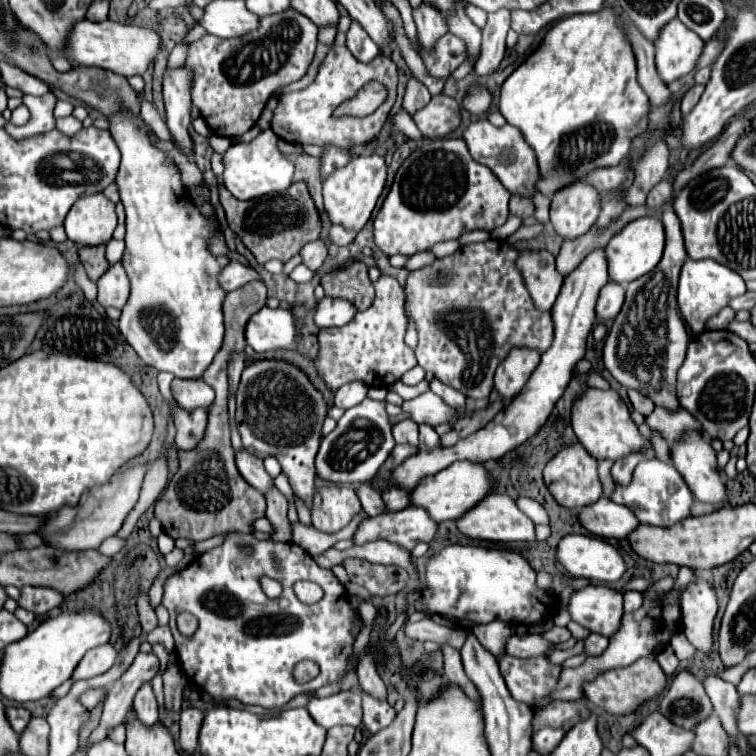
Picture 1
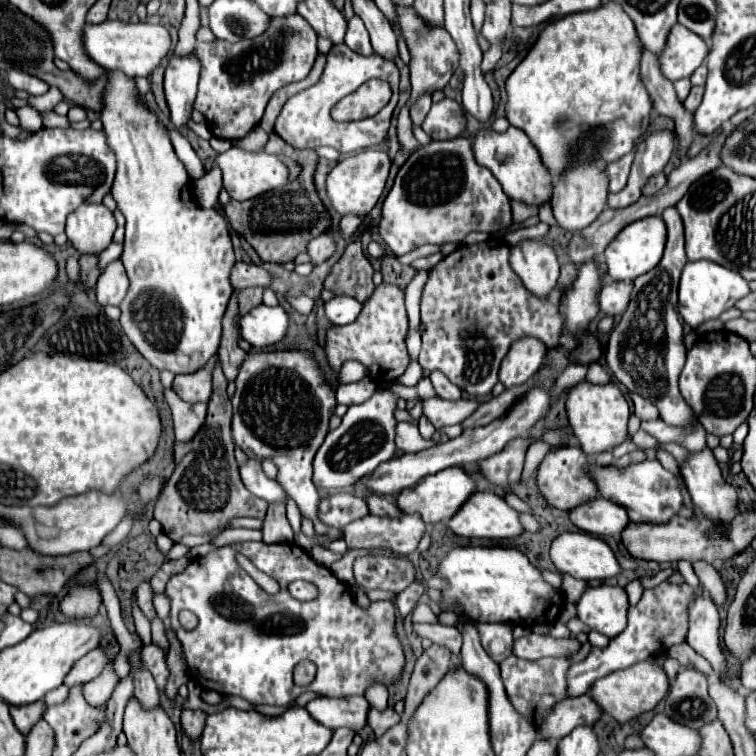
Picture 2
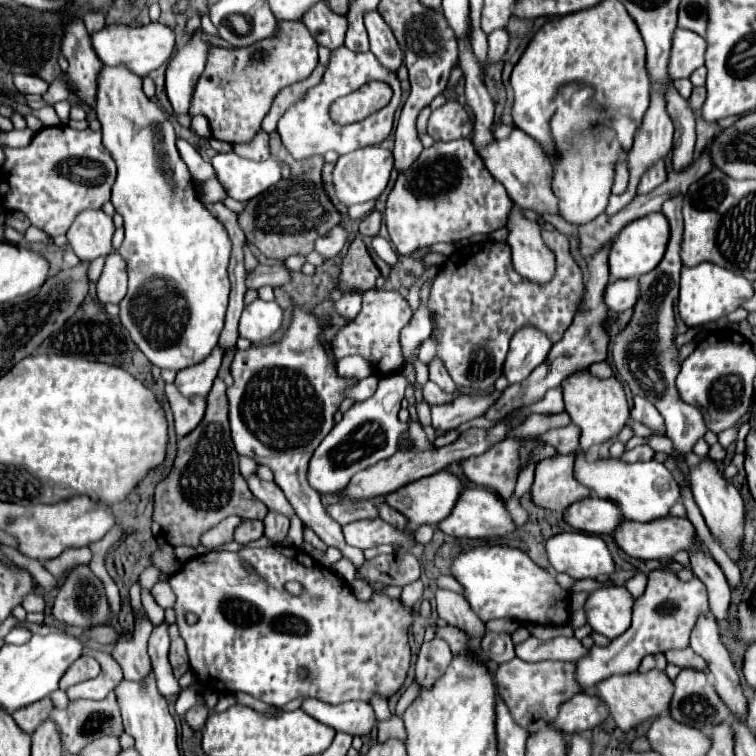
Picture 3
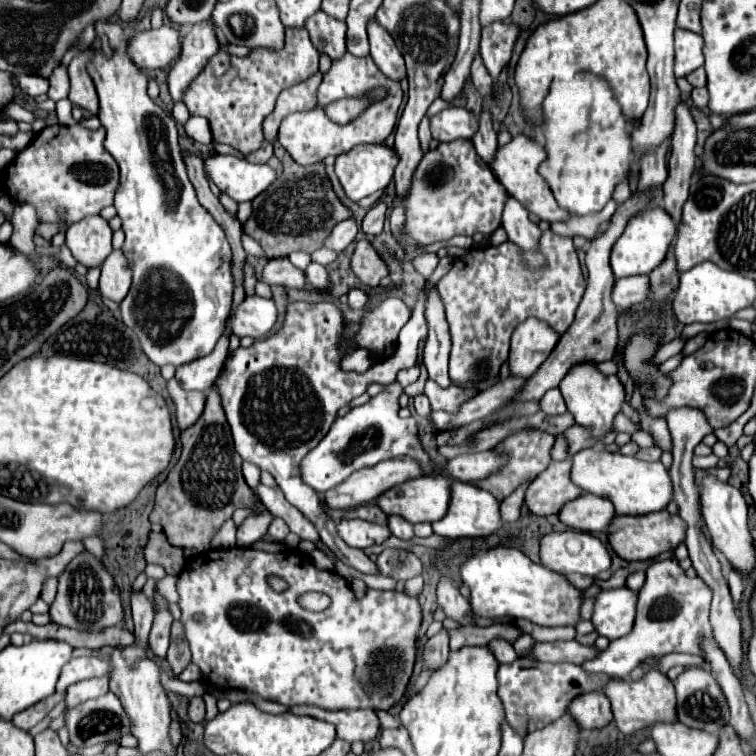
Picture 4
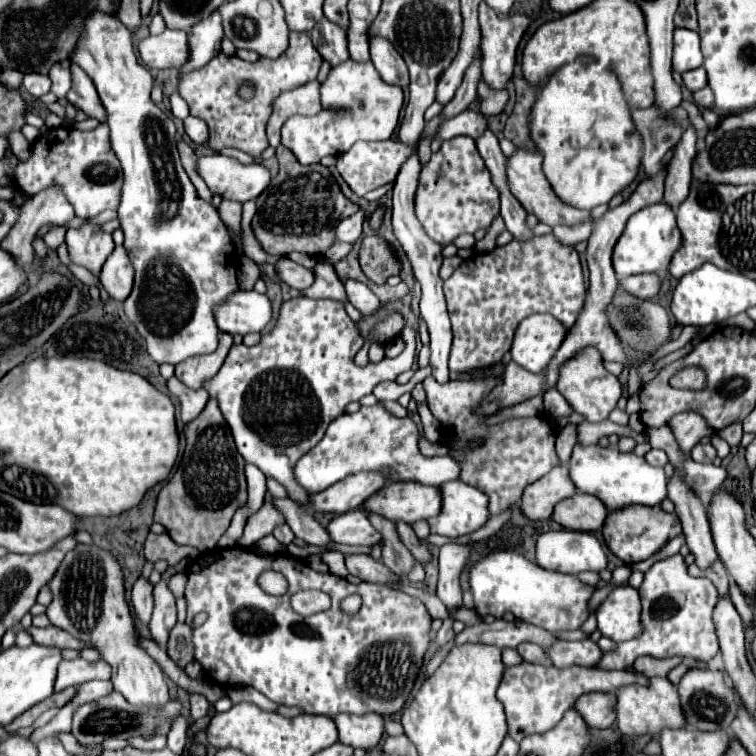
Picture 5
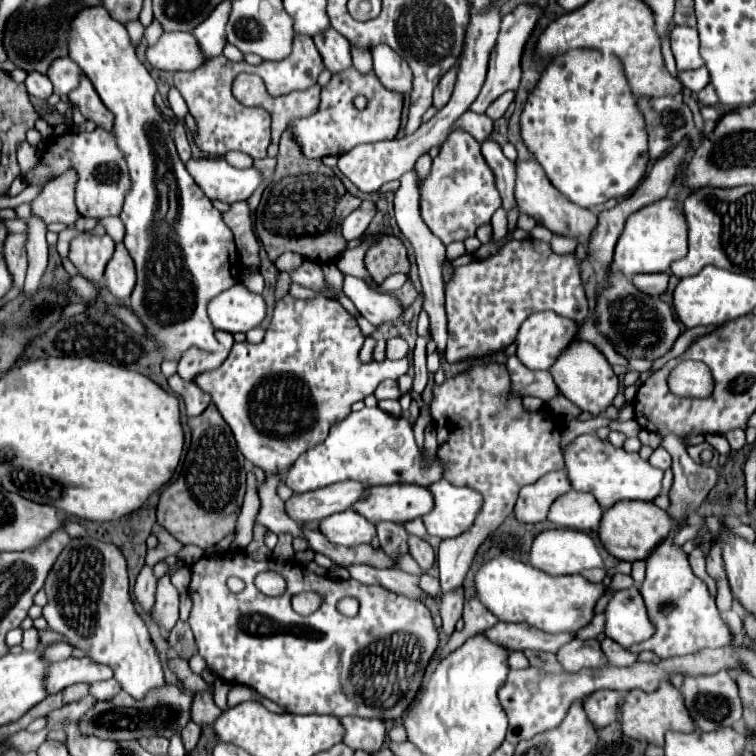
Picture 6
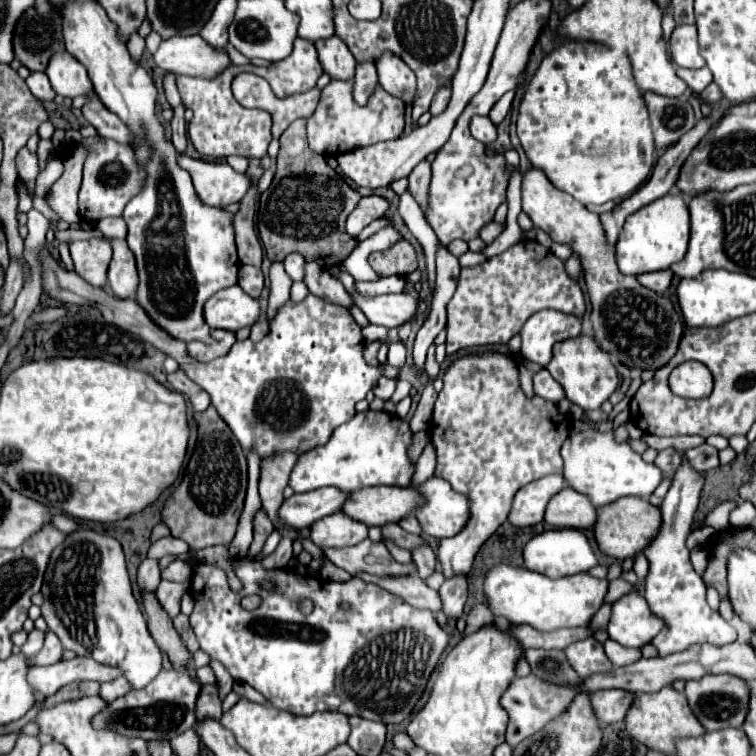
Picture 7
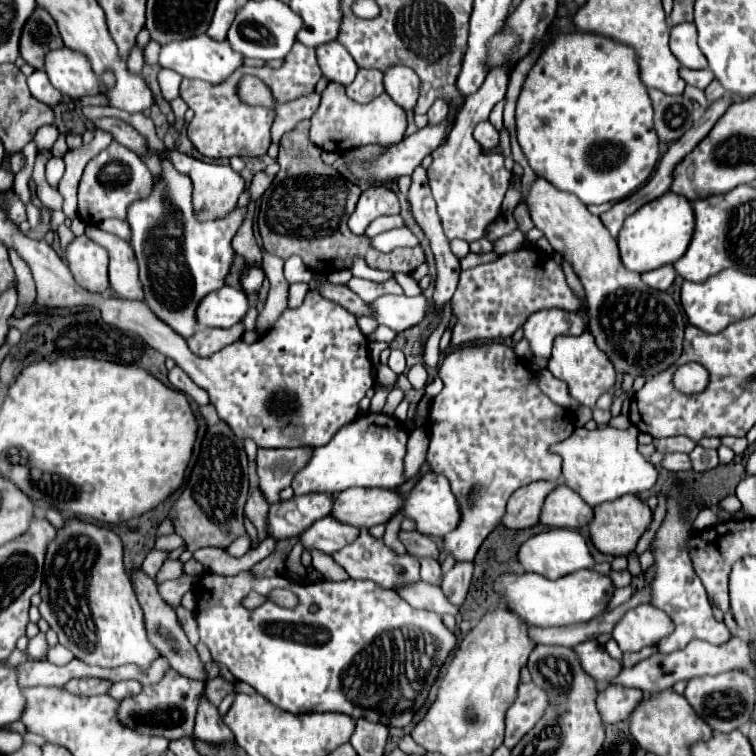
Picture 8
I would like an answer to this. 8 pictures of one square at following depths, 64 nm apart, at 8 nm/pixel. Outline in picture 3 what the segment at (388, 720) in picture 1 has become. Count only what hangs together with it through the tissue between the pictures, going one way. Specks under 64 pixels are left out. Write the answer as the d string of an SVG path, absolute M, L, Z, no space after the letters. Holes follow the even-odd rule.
M392 716L388 722L378 722L378 742L386 742L388 738L406 742L406 728L398 716Z

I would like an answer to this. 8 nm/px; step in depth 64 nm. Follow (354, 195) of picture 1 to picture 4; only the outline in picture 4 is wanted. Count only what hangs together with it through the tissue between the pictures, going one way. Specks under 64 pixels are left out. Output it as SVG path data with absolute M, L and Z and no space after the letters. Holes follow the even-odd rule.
M358 144L356 148L340 154L336 158L336 174L344 186L344 192L350 200L362 200L364 196L370 196L378 190L384 190L392 176L394 176L394 168L398 164L398 154L392 146L386 144Z

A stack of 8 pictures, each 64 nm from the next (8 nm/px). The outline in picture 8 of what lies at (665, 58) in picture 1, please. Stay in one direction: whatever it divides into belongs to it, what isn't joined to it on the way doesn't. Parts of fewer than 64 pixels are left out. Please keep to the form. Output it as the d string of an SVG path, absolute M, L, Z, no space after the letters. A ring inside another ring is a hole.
M680 24L670 32L670 50L686 68L708 68L706 56L700 52L696 42L696 26Z

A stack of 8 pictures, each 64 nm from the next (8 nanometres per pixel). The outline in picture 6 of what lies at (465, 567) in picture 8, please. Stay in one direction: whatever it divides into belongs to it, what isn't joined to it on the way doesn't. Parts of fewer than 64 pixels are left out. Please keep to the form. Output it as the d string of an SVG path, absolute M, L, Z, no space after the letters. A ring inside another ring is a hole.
M456 588L452 592L440 592L440 616L442 616L442 634L454 632L454 624L462 618L462 606L464 606L464 588Z

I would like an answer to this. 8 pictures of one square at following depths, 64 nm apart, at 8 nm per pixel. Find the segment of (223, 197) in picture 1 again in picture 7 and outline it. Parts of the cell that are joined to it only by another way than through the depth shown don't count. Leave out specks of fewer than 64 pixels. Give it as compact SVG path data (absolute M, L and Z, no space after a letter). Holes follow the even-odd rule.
M296 120L288 126L288 130L280 136L280 154L278 154L278 170L270 184L270 188L262 194L258 206L258 236L266 248L270 260L284 260L290 252L298 252L306 262L316 262L324 270L340 266L346 256L360 244L356 238L346 234L346 218L360 202L360 194L352 190L344 178L338 176L334 168L330 168L322 154L312 152L306 142L306 120Z

